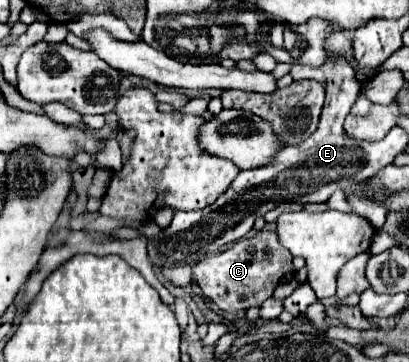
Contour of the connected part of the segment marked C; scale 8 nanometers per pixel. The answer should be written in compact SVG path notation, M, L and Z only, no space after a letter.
M258 231L252 237L238 239L222 253L212 253L194 265L194 281L202 293L226 313L240 313L256 303L264 303L280 283L294 279L292 255L282 247L272 231Z

